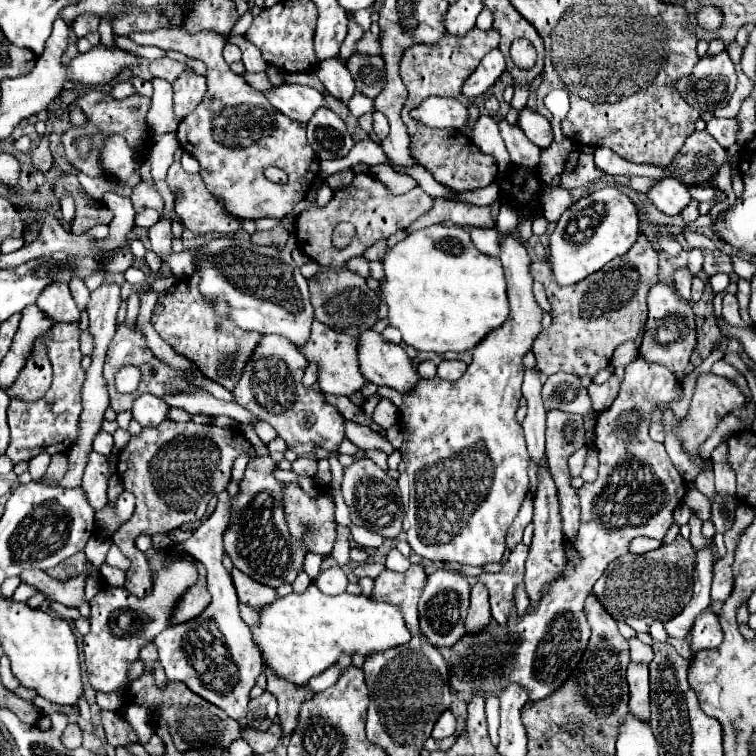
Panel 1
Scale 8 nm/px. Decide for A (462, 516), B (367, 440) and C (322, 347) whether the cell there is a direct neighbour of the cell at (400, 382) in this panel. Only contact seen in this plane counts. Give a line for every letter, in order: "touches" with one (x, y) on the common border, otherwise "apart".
A: touches (411, 387)
B: apart
C: touches (357, 360)

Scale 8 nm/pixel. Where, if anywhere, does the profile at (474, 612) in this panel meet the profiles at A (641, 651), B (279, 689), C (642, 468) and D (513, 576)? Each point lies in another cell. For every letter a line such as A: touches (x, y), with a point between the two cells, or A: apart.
A: apart
B: apart
C: touches (478, 631)
D: touches (488, 596)

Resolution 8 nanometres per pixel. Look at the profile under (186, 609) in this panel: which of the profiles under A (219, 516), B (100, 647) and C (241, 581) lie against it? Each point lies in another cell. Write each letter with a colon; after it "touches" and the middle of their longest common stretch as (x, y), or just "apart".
A: touches (204, 608)
B: touches (184, 592)
C: apart

